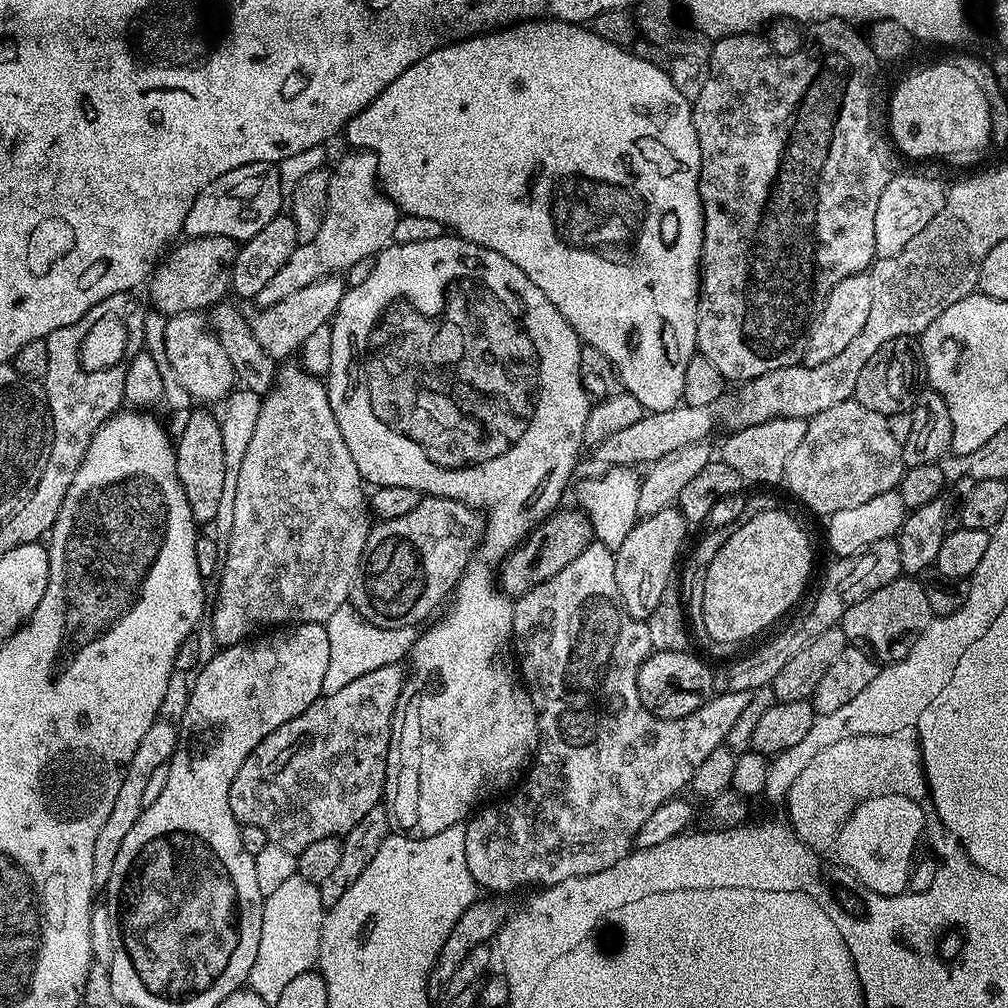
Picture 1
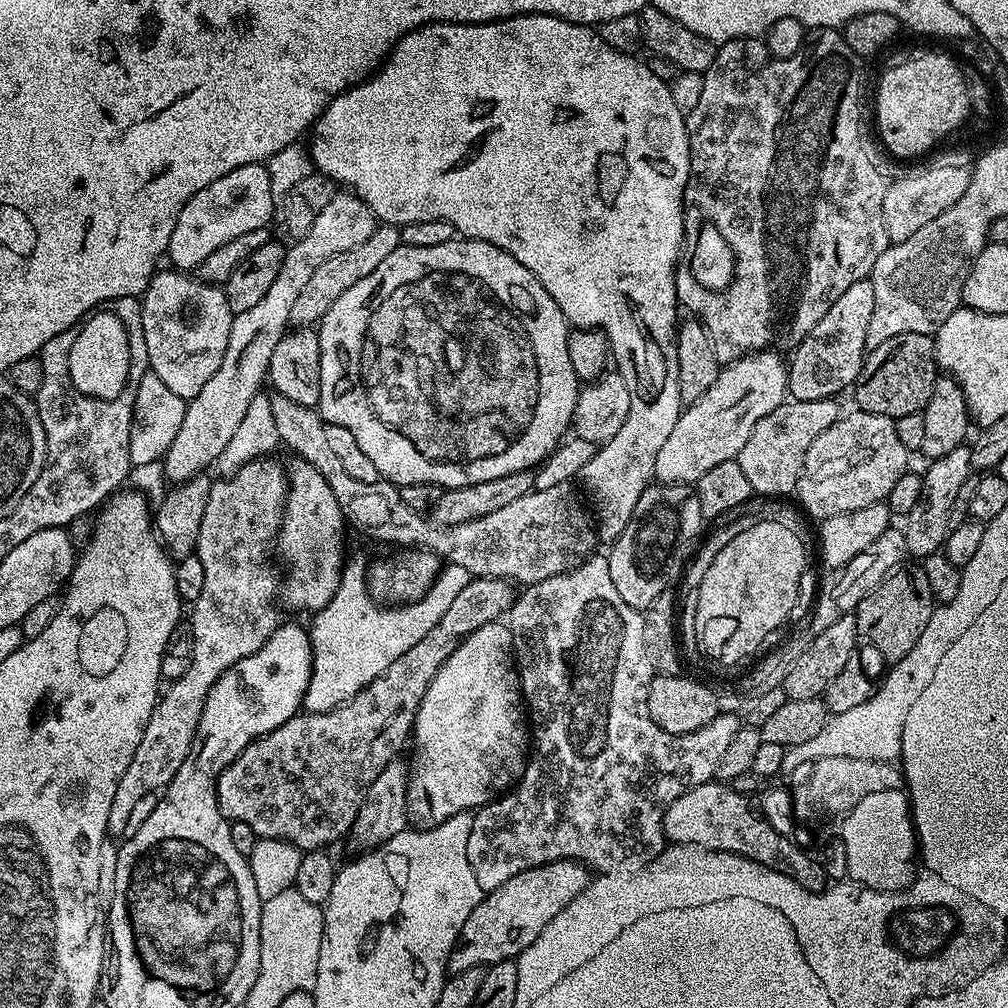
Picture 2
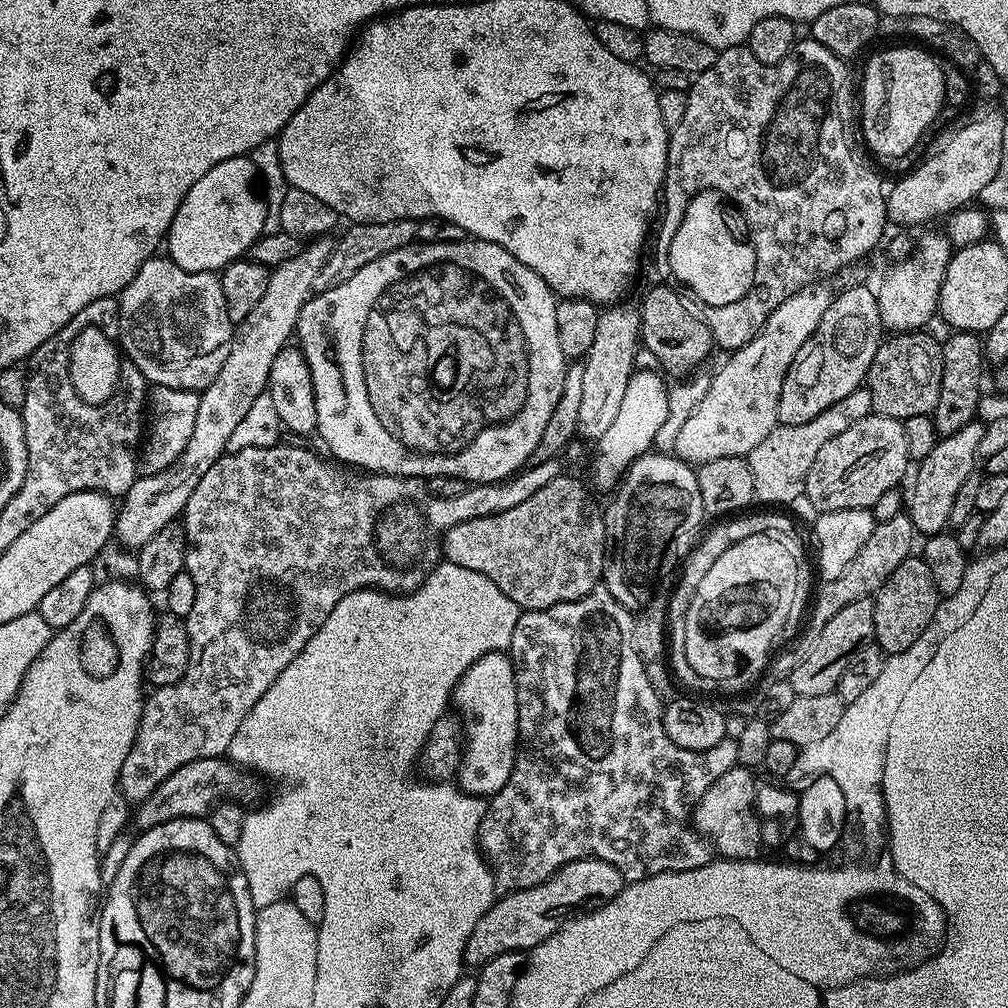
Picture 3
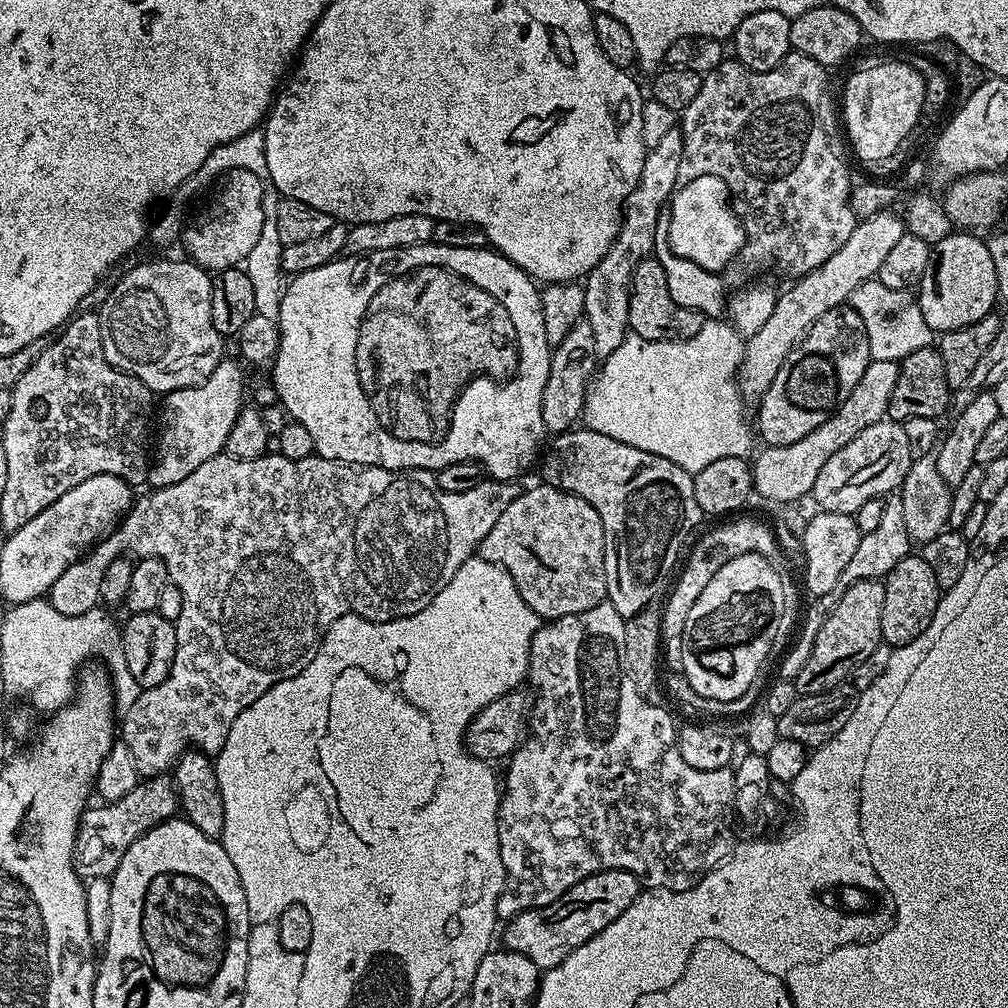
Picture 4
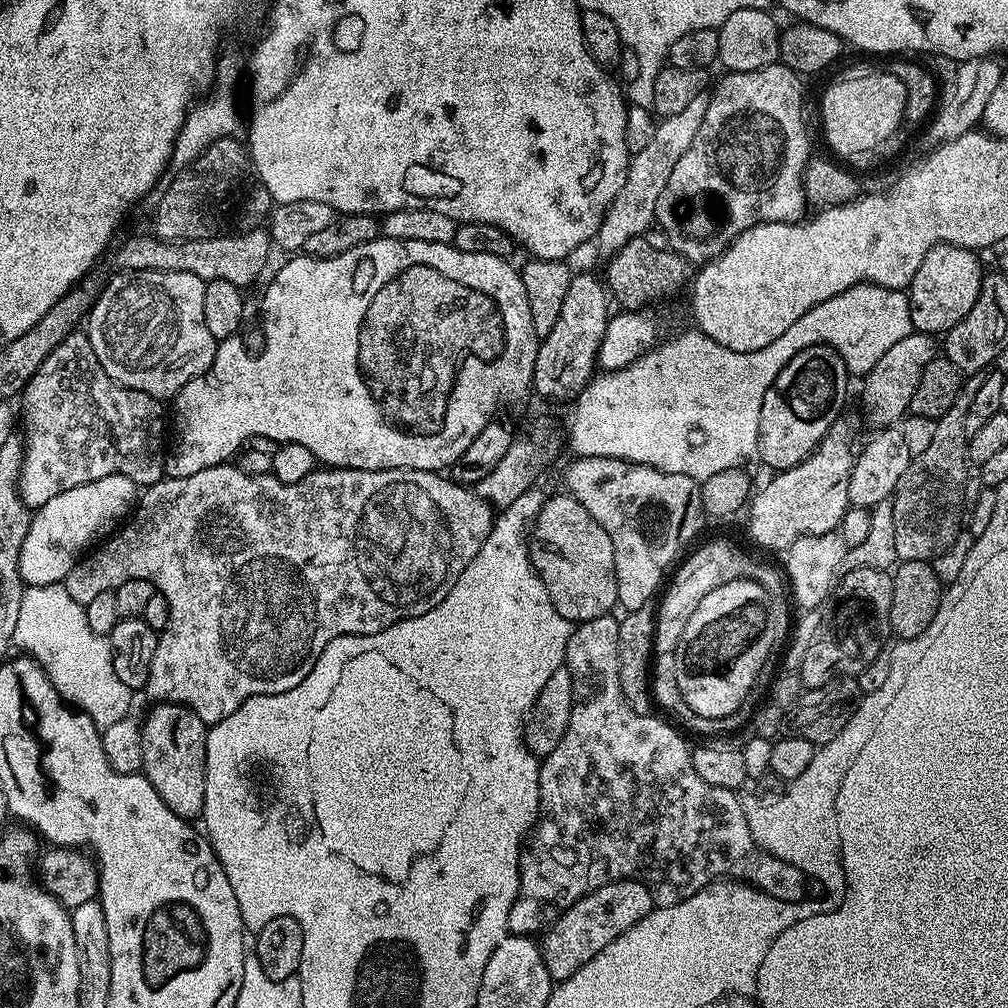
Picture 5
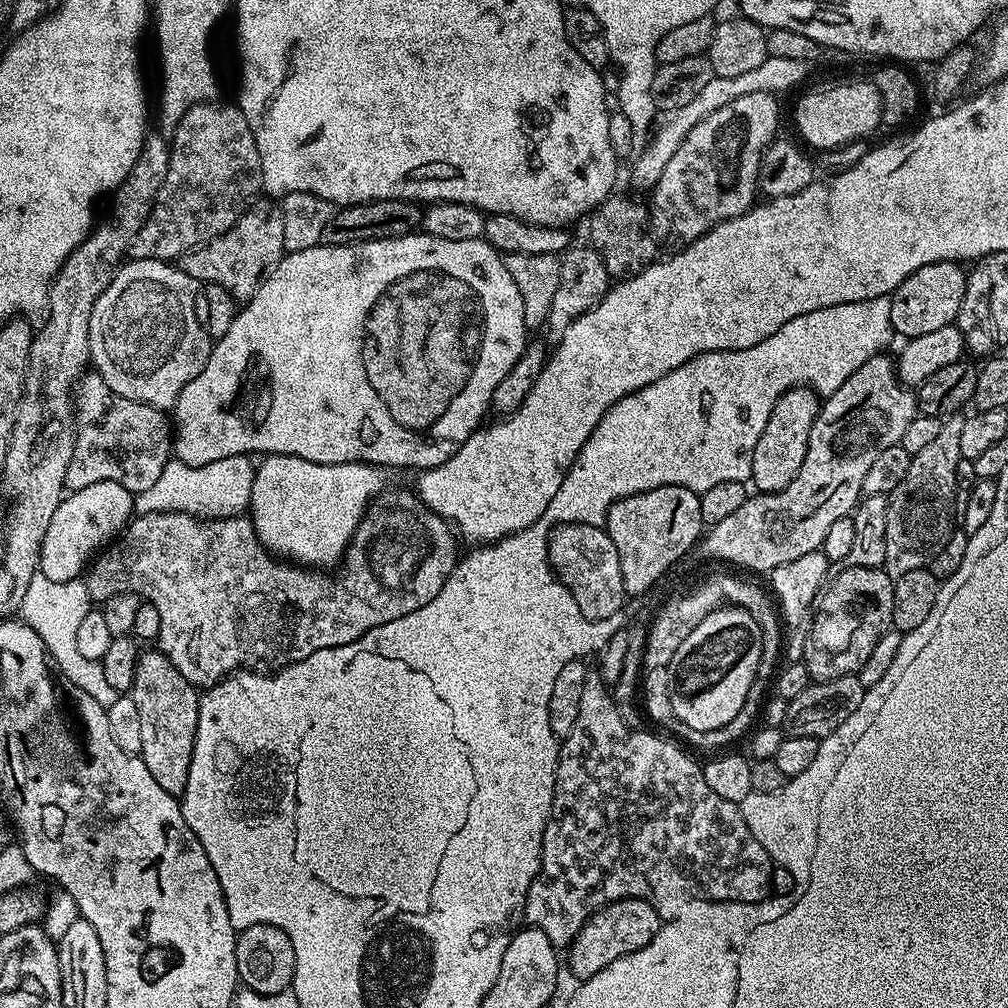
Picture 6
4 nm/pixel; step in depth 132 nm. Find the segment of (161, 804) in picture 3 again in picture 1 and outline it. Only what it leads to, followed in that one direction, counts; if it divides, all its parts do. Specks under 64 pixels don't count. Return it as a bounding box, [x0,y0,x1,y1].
[230,510,594,854]

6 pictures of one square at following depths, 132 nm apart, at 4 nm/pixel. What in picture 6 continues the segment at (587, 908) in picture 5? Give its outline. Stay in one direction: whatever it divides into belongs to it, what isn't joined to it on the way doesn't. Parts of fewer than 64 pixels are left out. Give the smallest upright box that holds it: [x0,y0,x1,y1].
[566,898,662,982]

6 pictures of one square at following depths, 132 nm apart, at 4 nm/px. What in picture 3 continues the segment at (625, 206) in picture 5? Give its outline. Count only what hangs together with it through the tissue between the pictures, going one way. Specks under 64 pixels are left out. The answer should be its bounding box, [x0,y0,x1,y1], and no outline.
[577,302,641,442]

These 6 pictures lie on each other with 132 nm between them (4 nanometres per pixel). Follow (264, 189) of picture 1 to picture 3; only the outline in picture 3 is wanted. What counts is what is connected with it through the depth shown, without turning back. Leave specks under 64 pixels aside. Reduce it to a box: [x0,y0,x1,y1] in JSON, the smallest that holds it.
[166,156,268,273]

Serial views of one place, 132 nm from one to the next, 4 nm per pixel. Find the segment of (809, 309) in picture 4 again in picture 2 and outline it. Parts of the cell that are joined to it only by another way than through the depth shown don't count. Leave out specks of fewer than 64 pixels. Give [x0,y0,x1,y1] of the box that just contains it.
[654,351,788,485]

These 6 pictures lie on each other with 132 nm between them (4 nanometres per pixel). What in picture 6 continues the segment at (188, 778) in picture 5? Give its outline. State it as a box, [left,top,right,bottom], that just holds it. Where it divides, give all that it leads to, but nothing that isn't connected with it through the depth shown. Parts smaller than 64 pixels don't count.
[130,650,201,798]

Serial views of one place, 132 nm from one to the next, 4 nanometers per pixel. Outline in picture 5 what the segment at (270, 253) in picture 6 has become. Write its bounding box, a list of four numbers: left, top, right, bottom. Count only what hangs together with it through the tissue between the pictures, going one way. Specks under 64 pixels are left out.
[116,226,274,289]

